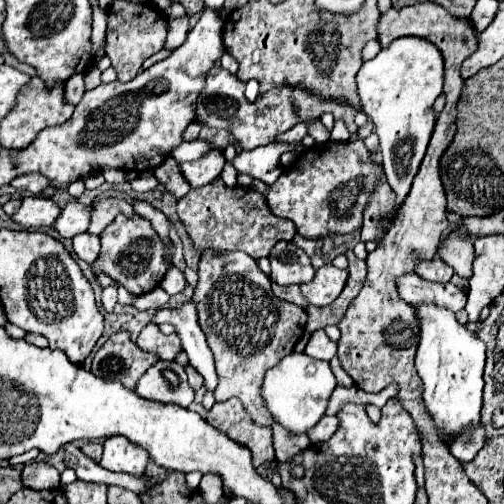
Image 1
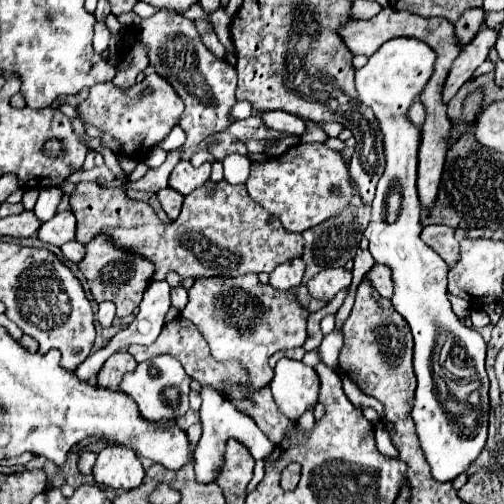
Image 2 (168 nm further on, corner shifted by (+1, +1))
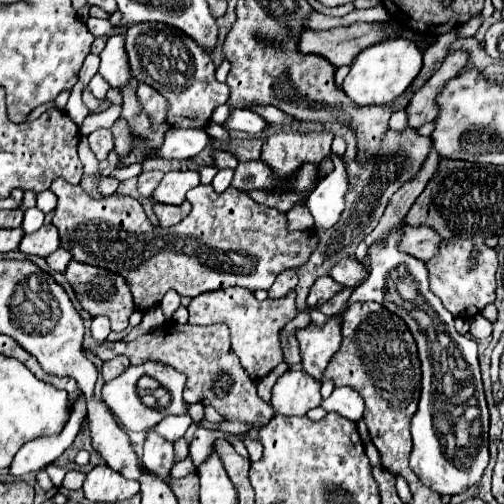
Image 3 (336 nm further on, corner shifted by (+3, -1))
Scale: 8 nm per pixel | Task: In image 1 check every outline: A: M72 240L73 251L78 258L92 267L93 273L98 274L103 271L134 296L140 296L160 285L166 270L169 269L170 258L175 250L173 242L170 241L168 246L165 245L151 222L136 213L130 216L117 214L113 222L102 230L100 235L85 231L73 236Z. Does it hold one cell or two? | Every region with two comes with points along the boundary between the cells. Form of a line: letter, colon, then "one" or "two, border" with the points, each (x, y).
A: two, border (100, 235), (100, 251), (93, 266)

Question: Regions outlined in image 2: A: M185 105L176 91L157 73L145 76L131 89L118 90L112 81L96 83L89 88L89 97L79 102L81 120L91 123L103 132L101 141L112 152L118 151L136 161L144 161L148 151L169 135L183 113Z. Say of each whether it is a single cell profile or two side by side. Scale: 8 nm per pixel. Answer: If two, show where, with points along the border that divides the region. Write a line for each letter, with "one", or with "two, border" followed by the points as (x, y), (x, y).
A: one

